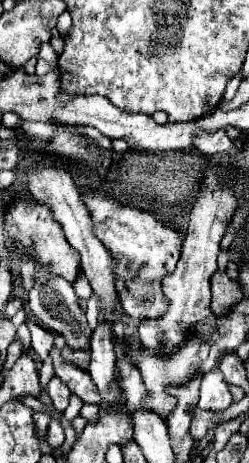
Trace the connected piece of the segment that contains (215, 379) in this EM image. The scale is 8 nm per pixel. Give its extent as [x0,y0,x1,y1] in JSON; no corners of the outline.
[200,370,232,412]

